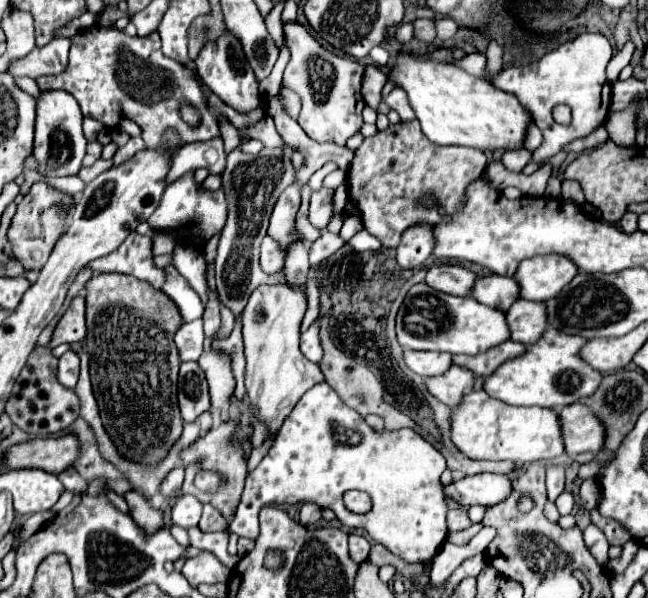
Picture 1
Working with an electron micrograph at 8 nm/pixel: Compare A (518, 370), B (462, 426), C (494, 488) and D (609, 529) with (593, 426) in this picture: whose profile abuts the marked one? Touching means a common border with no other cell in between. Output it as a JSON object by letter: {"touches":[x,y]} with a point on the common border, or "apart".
{"A":{"touches":[570,404]},"B":{"touches":[561,432]},"C":"apart","D":"apart"}

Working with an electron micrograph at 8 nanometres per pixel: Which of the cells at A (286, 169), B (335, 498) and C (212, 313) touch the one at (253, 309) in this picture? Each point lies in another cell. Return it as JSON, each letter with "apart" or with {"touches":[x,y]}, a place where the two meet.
{"A":{"touches":[256,288]},"B":{"touches":[297,402]},"C":"apart"}

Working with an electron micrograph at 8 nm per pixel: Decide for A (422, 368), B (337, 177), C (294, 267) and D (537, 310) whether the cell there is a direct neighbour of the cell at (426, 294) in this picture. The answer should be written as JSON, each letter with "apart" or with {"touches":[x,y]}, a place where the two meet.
{"A":{"touches":[429,350]},"B":"apart","C":"apart","D":{"touches":[508,325]}}

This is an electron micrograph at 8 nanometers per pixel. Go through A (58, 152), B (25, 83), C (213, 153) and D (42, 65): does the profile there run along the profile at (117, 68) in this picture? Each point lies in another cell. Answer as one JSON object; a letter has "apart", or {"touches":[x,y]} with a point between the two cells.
{"A":{"touches":[71,94]},"B":{"touches":[37,84]},"C":{"touches":[200,140]},"D":{"touches":[66,63]}}

